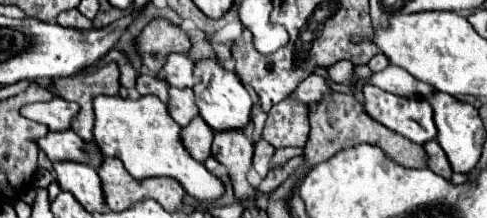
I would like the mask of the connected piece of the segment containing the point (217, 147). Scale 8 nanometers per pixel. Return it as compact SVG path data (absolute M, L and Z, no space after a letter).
M217 133L211 153L227 169L235 197L239 201L257 199L257 191L247 181L247 171L251 169L253 157L253 143L247 133Z

